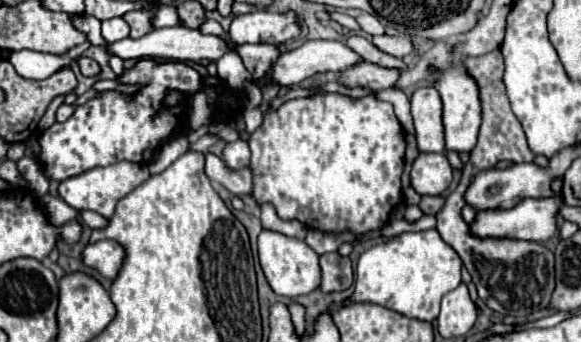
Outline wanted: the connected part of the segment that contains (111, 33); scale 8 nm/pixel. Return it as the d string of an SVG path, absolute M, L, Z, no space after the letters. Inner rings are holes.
M112 17L112 19L102 21L102 37L104 37L108 43L126 39L128 33L130 33L130 27L128 27L128 23L126 23L122 17Z

